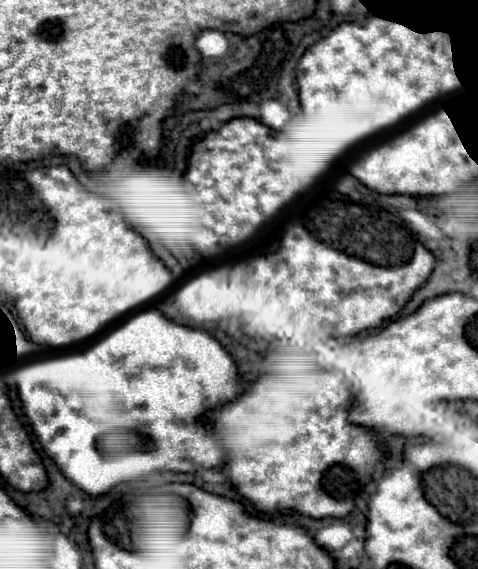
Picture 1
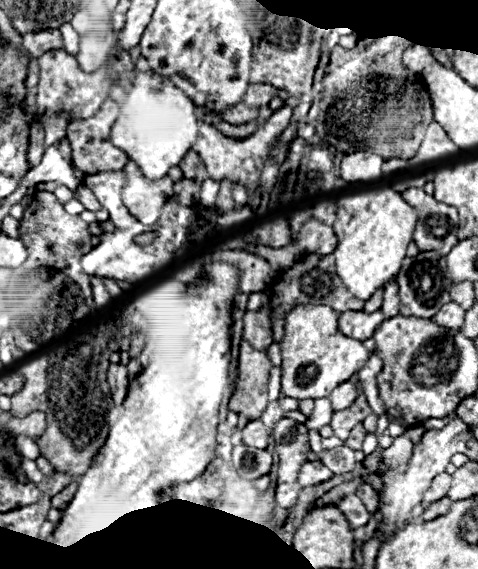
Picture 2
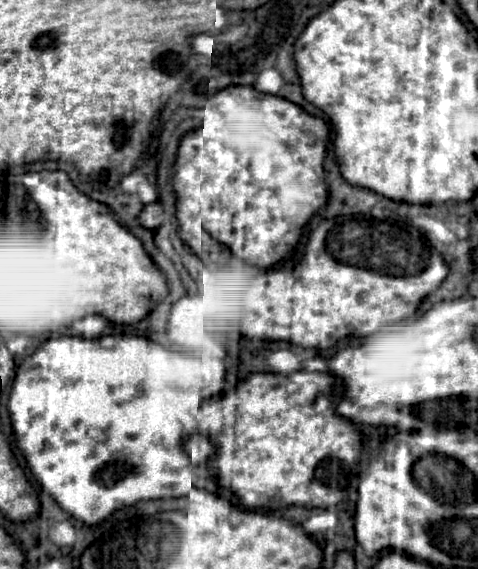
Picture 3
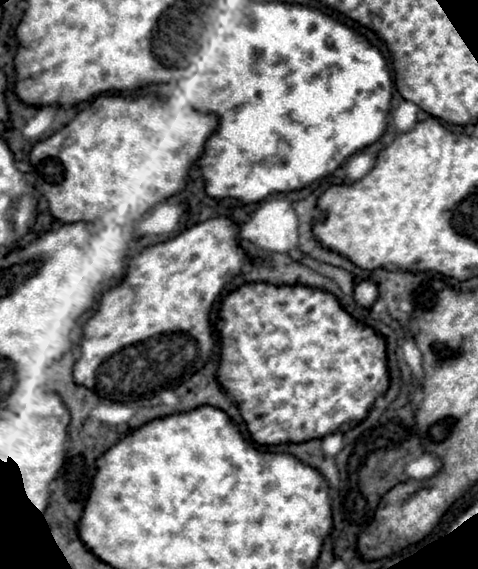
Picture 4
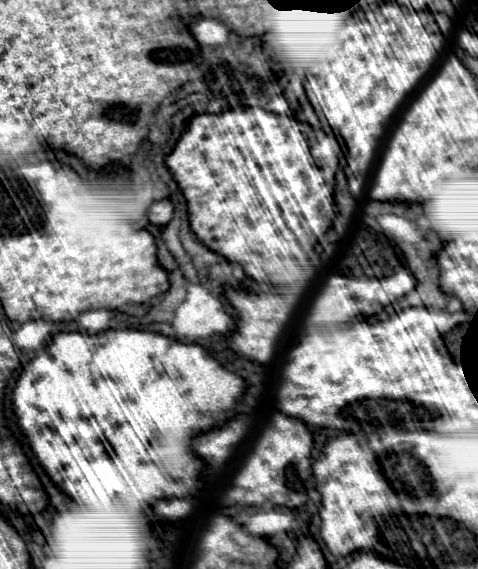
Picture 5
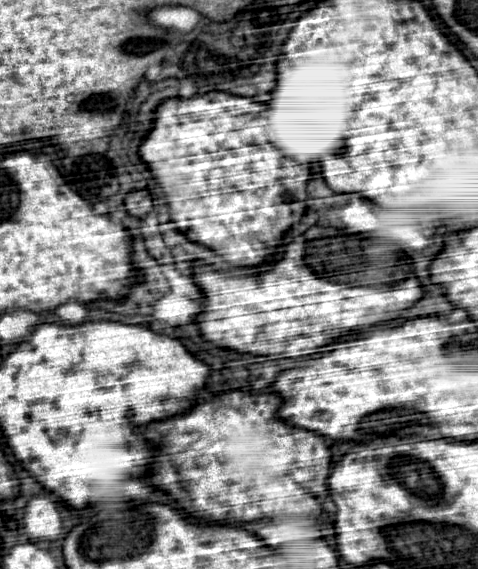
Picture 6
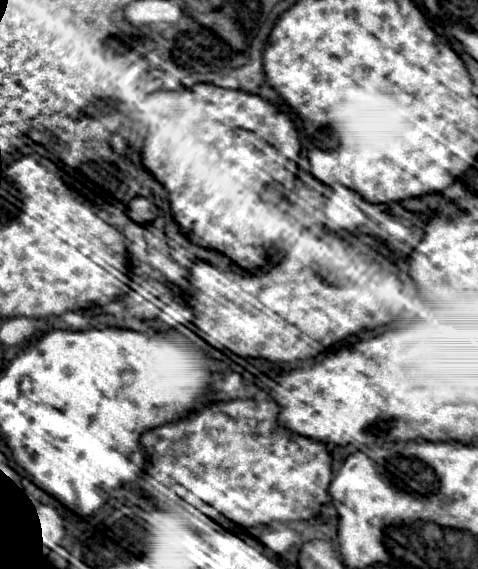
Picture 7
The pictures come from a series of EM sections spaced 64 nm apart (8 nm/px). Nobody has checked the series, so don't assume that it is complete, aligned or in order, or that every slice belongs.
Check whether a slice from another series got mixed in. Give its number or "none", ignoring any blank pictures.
2

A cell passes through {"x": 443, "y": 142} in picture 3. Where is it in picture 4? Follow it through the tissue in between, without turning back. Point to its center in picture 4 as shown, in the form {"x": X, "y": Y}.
{"x": 186, "y": 503}

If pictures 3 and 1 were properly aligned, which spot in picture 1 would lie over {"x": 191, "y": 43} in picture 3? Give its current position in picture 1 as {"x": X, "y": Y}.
{"x": 190, "y": 36}

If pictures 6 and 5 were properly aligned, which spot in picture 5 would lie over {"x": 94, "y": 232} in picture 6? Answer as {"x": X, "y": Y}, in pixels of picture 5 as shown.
{"x": 112, "y": 242}

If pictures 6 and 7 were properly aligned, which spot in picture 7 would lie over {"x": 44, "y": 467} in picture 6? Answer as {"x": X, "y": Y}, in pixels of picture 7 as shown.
{"x": 53, "y": 473}

